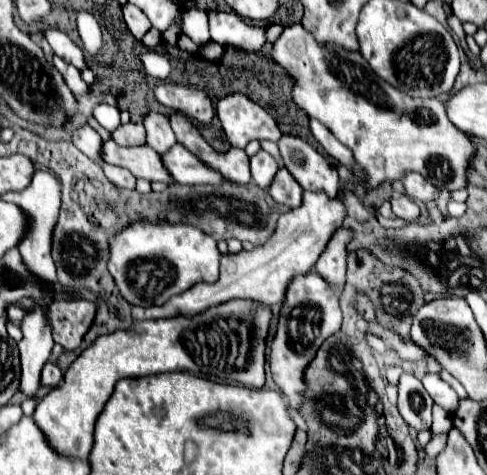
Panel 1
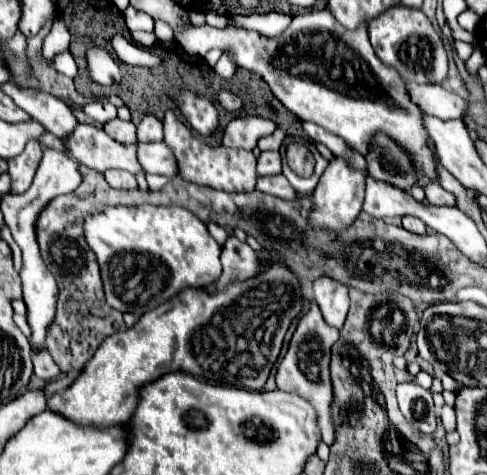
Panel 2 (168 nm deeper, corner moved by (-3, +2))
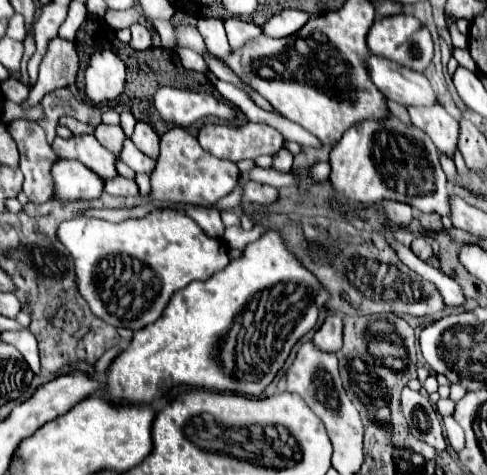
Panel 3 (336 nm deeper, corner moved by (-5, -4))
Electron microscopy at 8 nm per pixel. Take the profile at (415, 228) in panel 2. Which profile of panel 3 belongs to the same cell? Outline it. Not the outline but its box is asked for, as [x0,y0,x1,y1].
[412,235,434,261]

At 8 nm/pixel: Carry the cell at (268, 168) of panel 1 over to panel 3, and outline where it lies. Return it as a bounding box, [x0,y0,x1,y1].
[274,149,294,173]

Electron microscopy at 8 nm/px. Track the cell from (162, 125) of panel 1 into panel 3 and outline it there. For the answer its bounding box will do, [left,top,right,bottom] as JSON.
[130,123,160,159]

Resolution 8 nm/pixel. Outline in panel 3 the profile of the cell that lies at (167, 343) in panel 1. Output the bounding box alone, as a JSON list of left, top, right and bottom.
[102,229,330,405]

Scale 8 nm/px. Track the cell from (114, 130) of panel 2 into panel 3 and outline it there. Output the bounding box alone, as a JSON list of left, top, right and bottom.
[94,123,124,155]

